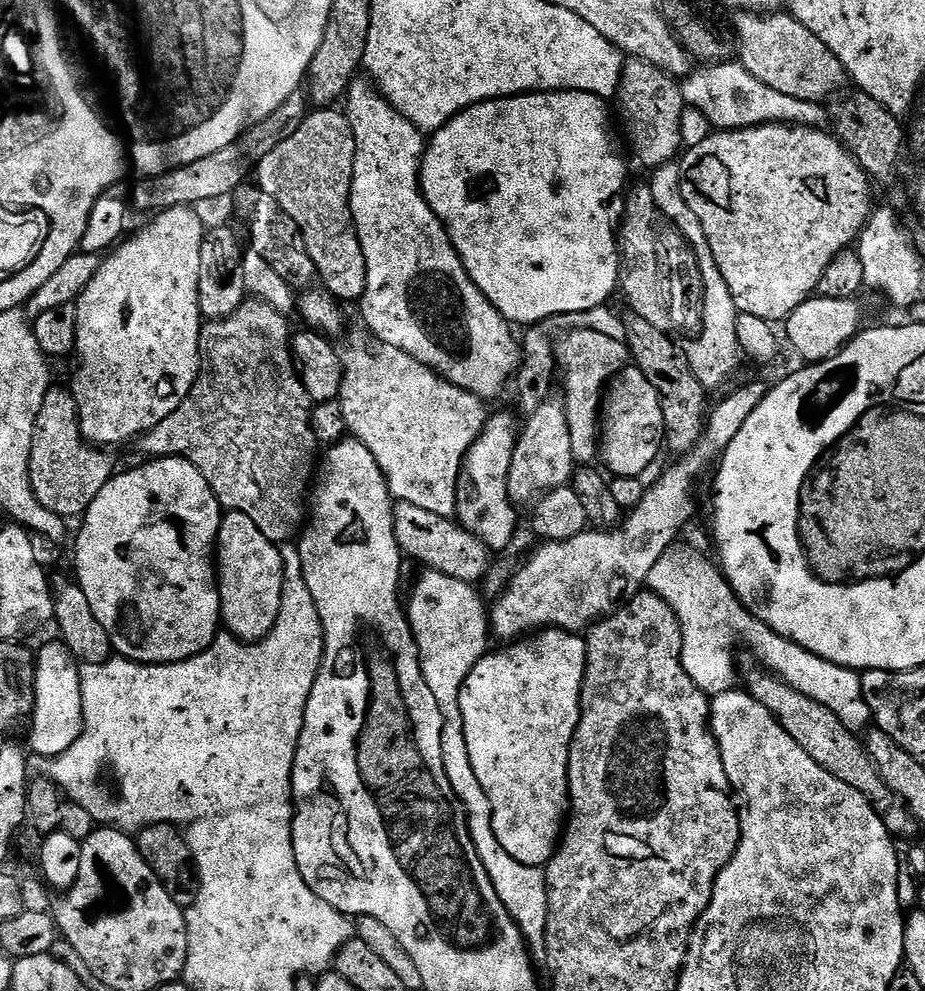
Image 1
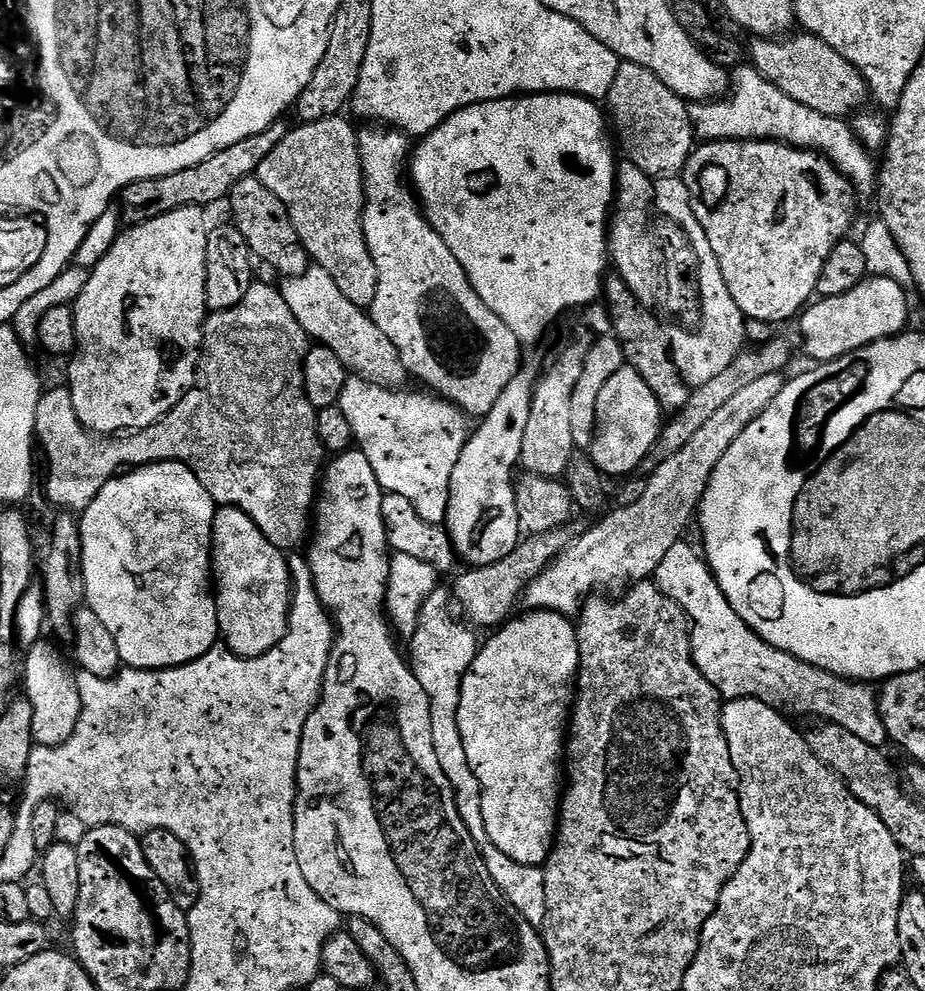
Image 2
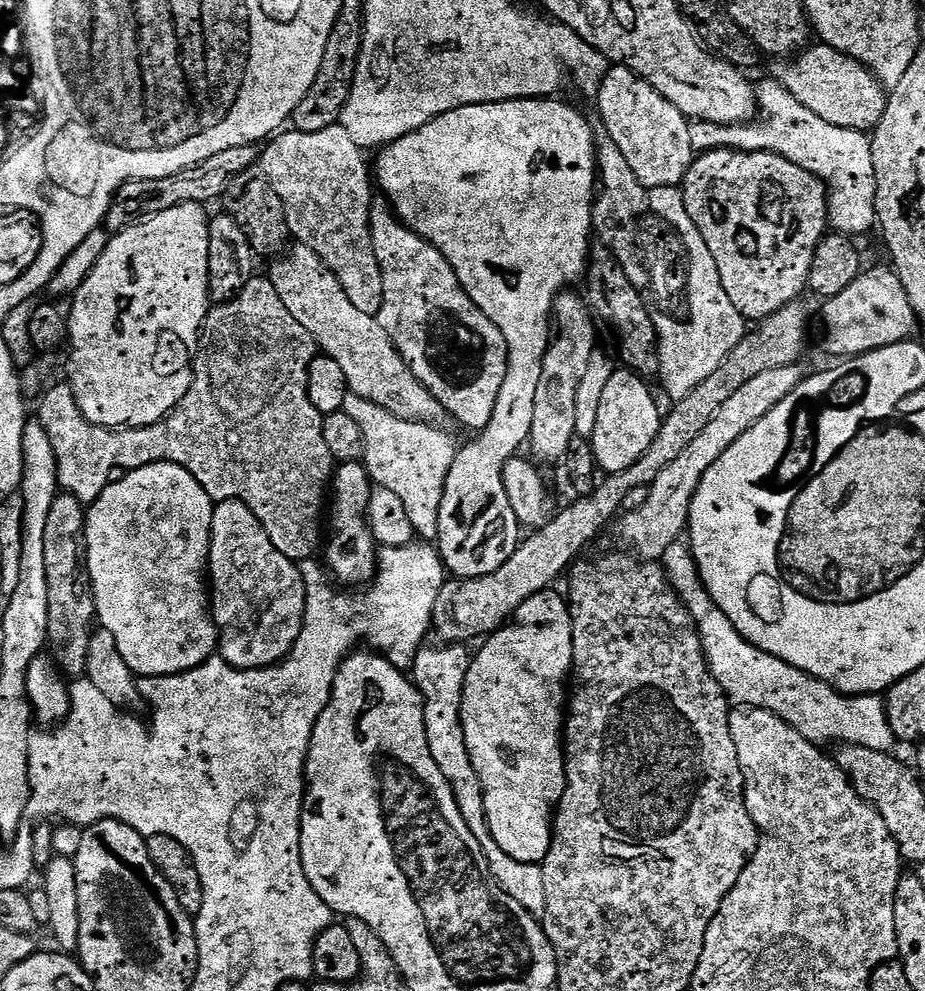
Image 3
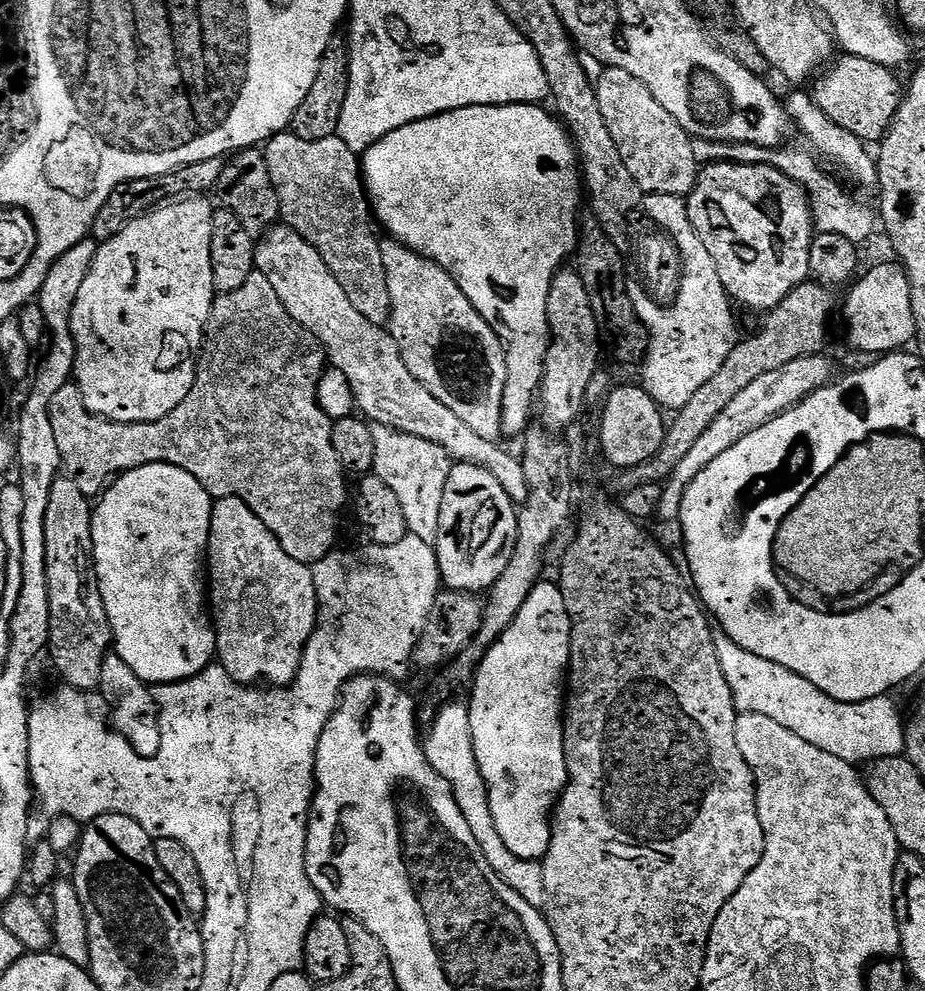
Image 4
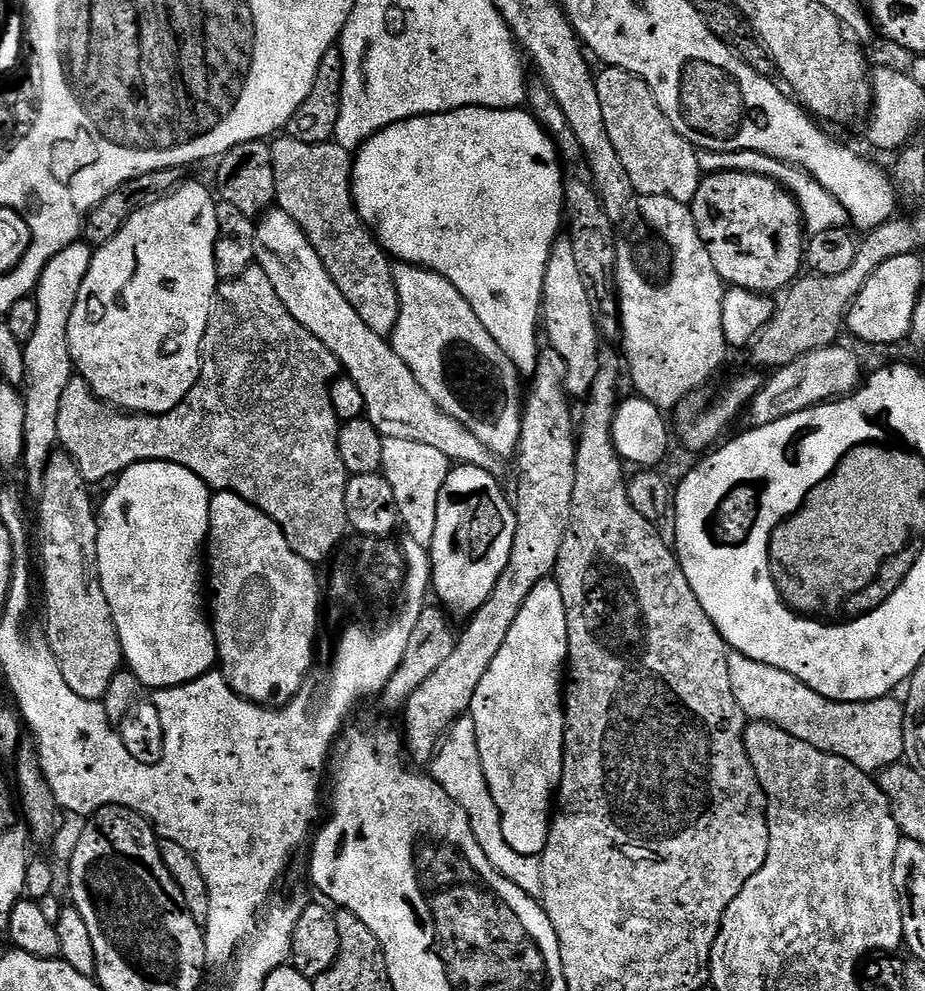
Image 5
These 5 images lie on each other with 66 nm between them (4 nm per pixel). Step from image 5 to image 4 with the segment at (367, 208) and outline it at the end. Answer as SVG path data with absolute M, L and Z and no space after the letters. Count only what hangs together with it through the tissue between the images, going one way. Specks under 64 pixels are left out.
M503 104L502 106L466 106L462 110L454 110L446 114L438 114L430 118L422 118L418 122L410 122L406 126L398 126L386 138L374 142L362 153L362 179L364 191L375 223L381 229L385 228L391 239L404 244L410 250L430 258L442 270L446 270L458 282L462 294L470 298L474 310L486 318L488 325L498 334L504 344L506 354L506 390L502 390L502 426L501 433L505 437L519 437L530 426L528 418L534 414L534 403L537 401L540 383L544 377L544 359L548 353L548 315L546 314L546 298L549 294L550 282L560 271L564 260L576 251L578 221L581 219L580 200L582 204L582 173L580 161L571 135L563 123L551 111L550 113L540 104Z

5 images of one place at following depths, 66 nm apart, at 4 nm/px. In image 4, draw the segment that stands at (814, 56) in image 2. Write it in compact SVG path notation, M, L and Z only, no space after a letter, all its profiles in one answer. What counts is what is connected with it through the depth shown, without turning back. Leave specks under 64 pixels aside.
M840 54L815 77L816 85L810 88L810 95L830 121L862 141L879 142L888 132L902 99L902 80L900 84L896 75L893 69L870 62L870 58Z

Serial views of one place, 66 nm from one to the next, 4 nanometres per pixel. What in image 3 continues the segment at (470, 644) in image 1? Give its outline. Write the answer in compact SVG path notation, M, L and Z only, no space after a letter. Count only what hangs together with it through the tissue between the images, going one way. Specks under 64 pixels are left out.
M449 644L430 648L424 646L420 649L410 671L420 693L424 696L424 713L426 714L426 738L430 742L430 754L434 762L438 762L438 770L446 774L450 786L456 795L458 806L462 810L462 818L466 818L466 826L470 826L470 834L478 838L478 846L486 854L486 862L502 890L514 898L514 902L526 906L531 916L543 917L546 910L546 882L542 882L543 867L538 864L518 862L518 858L510 858L498 842L490 834L490 826L486 822L484 809L484 787L474 770L474 762L470 762L470 750L466 750L466 738L462 730L462 694L464 683L470 663L469 649L462 644Z

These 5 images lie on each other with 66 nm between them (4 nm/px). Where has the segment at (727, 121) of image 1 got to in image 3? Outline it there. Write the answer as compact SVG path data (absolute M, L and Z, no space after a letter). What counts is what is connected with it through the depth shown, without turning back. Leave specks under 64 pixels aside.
M766 76L756 89L759 116L742 124L718 124L693 121L690 144L693 153L711 152L718 148L736 148L739 152L772 152L809 170L829 187L829 227L844 236L860 238L875 229L877 179L871 137L823 121L814 110L807 109L791 92L772 77Z

